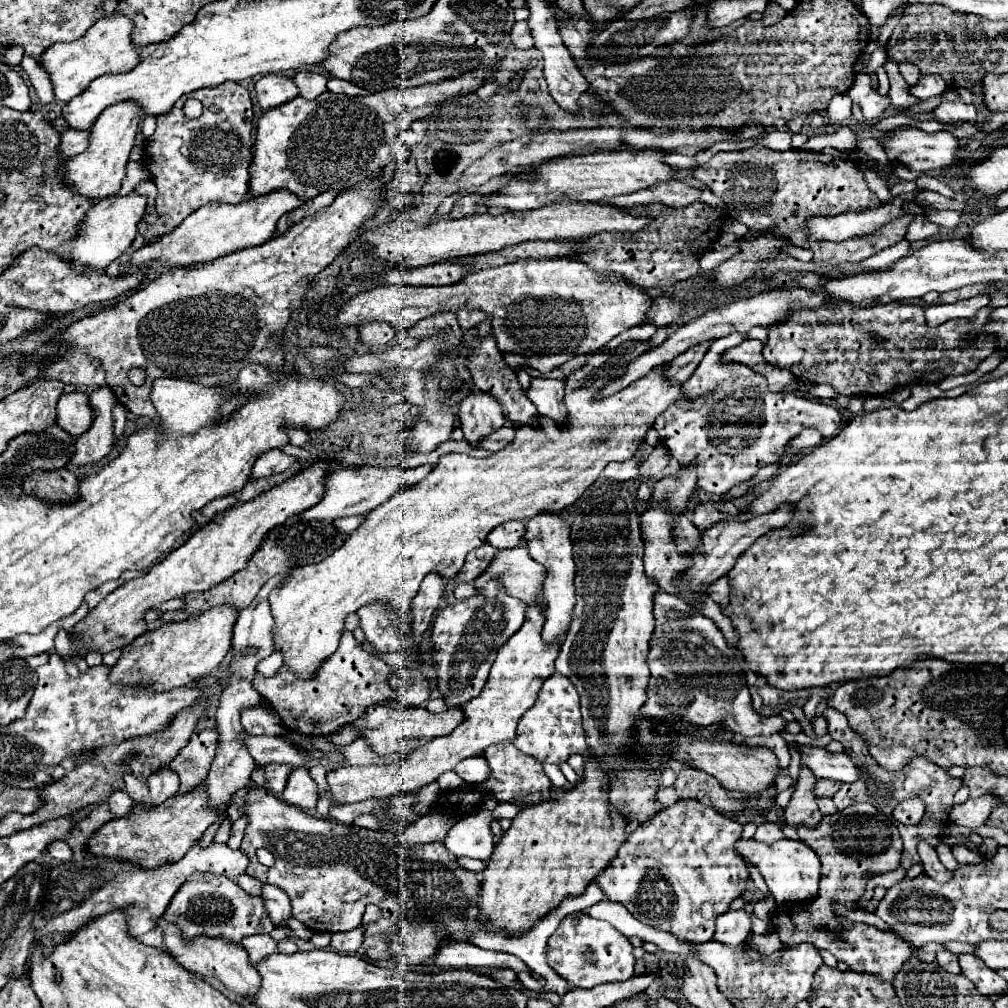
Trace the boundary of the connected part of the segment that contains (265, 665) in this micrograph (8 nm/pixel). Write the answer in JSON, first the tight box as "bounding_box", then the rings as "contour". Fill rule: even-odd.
{"bounding_box":[257,651,283,677],"contour":[[[275,651],[273,655],[269,655],[267,659],[263,659],[259,665],[257,665],[257,673],[261,677],[273,677],[283,665],[283,655],[279,651]]]}

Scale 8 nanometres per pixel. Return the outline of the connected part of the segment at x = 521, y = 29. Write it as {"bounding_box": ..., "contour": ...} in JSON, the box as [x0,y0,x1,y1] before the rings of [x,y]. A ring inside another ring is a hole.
{"bounding_box":[511,21,533,49],"contour":[[[517,21],[513,25],[511,41],[517,49],[531,49],[533,47],[533,37],[531,37],[531,29],[527,29],[527,21]]]}

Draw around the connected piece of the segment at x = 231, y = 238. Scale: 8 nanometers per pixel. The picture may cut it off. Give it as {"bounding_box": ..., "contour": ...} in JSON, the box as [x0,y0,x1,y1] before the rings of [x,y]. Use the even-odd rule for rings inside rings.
{"bounding_box":[129,191,303,269],"contour":[[[273,191],[273,193],[261,195],[257,199],[243,201],[239,205],[209,203],[209,205],[197,209],[195,213],[191,213],[171,233],[165,233],[159,239],[155,239],[155,241],[143,245],[139,251],[135,251],[129,257],[129,265],[151,269],[153,263],[159,261],[163,267],[189,269],[189,267],[195,267],[201,263],[211,263],[217,257],[223,257],[231,251],[255,247],[255,245],[261,245],[261,243],[273,239],[279,217],[293,211],[299,205],[303,205],[303,201],[295,195],[291,195],[289,191]]]}

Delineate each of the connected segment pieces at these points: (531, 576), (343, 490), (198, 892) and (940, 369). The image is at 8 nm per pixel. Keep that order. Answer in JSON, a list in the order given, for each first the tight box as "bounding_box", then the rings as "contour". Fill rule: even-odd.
[{"bounding_box":[475,547,545,605],"contour":[[[513,547],[495,553],[495,561],[491,561],[487,573],[475,579],[475,591],[479,593],[489,579],[499,579],[511,597],[533,605],[541,603],[541,587],[545,577],[545,567],[529,557],[527,547]]]},{"bounding_box":[302,465,431,523],"contour":[[[421,465],[417,469],[401,469],[401,467],[359,467],[359,469],[339,469],[333,471],[325,477],[325,495],[323,499],[313,505],[311,509],[303,512],[302,519],[309,521],[325,521],[332,523],[339,517],[349,517],[355,515],[365,515],[373,511],[377,505],[385,503],[389,497],[393,497],[401,487],[413,487],[421,479],[425,479],[431,473],[431,465]]]},{"bounding_box":[163,873,271,943],"contour":[[[195,873],[191,875],[167,905],[167,913],[163,913],[167,921],[181,927],[185,937],[221,937],[225,941],[241,943],[243,937],[255,933],[271,933],[271,919],[265,911],[261,897],[247,895],[233,879],[215,877],[211,873]]]},{"bounding_box":[763,301,995,395],"contour":[[[895,301],[861,309],[851,303],[829,303],[823,305],[823,309],[797,311],[789,321],[769,327],[769,341],[763,347],[763,357],[769,365],[787,369],[805,383],[829,383],[841,395],[885,395],[895,387],[937,383],[949,375],[967,375],[975,371],[983,359],[995,353],[995,339],[979,335],[977,341],[967,341],[969,347],[963,347],[967,345],[965,335],[973,331],[973,327],[979,331],[989,323],[991,311],[991,307],[983,307],[973,321],[949,321],[931,329],[923,317],[923,307],[917,305]],[[945,337],[951,337],[957,343],[953,349],[941,351],[937,345],[939,341],[945,341]],[[879,341],[883,341],[883,347],[887,349],[881,351],[885,357],[877,355],[871,359],[871,353],[881,347]],[[871,375],[877,379],[871,381]]]}]

